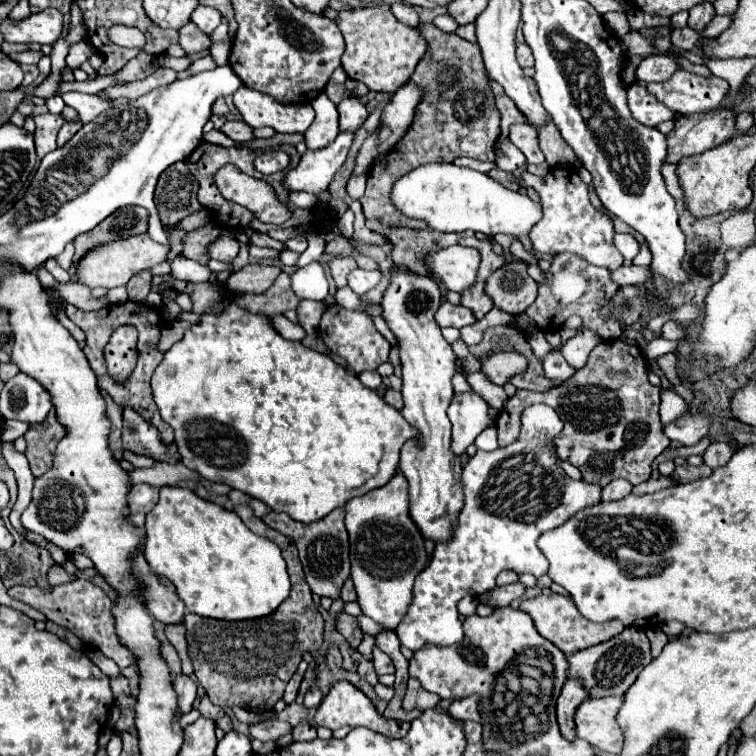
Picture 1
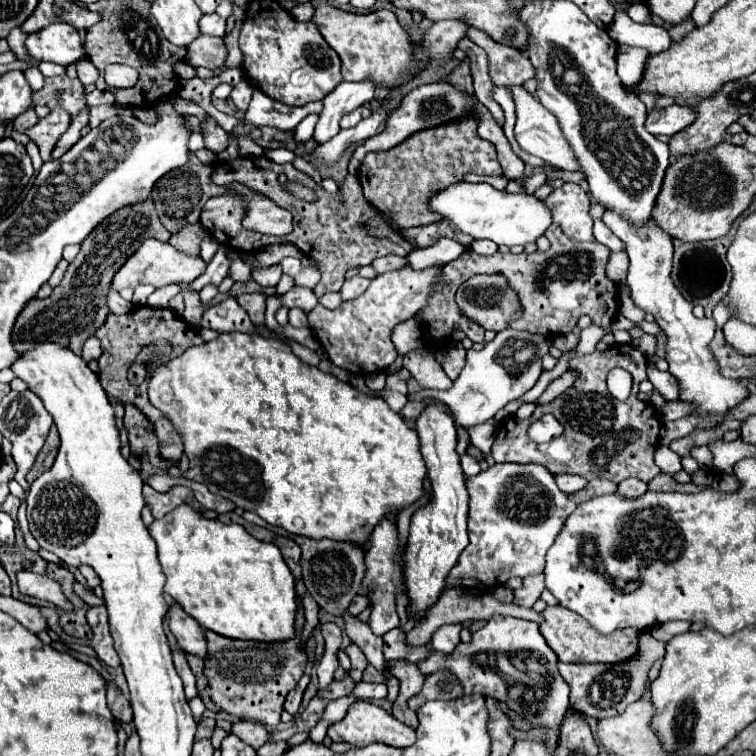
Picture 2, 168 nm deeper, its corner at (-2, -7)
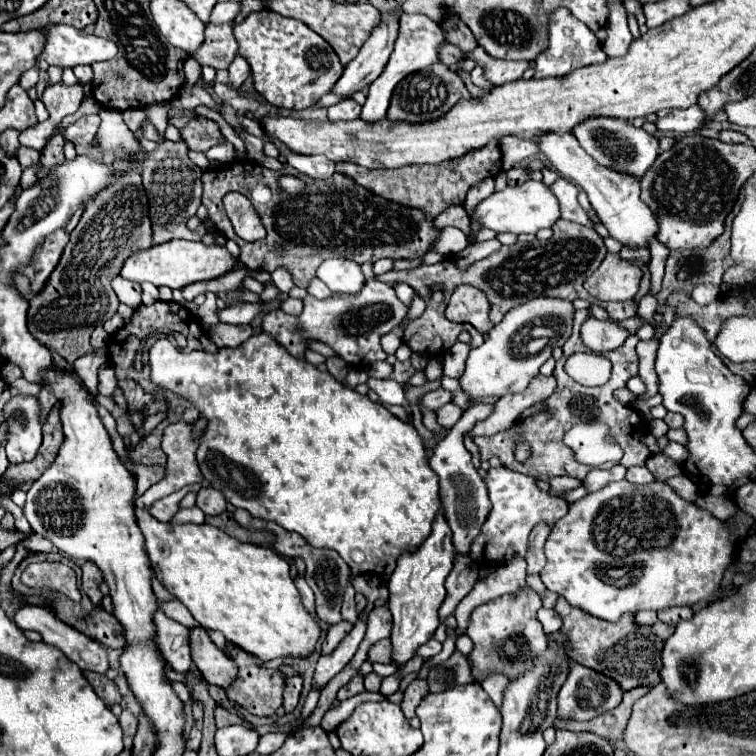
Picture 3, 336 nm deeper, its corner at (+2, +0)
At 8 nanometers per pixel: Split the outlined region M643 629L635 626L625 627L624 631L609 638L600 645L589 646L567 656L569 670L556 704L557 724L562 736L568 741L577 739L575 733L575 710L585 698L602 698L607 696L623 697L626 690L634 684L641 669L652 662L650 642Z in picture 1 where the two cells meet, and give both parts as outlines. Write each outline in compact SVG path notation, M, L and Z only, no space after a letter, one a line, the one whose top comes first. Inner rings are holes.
M635 626L625 627L624 631L616 637L609 638L606 642L600 642L600 645L579 650L572 656L567 656L569 664L567 677L580 678L591 698L623 697L626 690L634 684L637 676L640 675L641 669L653 660L650 655L650 642L646 636L643 629Z
M566 677L556 704L557 724L562 736L568 741L577 739L575 733L575 710L585 698L588 691L577 677Z

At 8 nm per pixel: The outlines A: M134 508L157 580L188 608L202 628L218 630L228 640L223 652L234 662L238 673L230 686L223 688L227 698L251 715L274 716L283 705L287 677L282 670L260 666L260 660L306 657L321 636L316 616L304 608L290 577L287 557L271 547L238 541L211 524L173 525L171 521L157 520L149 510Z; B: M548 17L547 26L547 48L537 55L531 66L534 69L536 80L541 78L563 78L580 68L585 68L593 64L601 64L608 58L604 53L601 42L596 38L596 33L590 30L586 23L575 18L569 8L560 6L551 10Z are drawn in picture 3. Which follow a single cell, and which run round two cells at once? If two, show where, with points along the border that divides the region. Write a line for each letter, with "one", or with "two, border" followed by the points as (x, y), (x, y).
A: two, border (228, 642), (241, 647), (260, 659)
B: one

